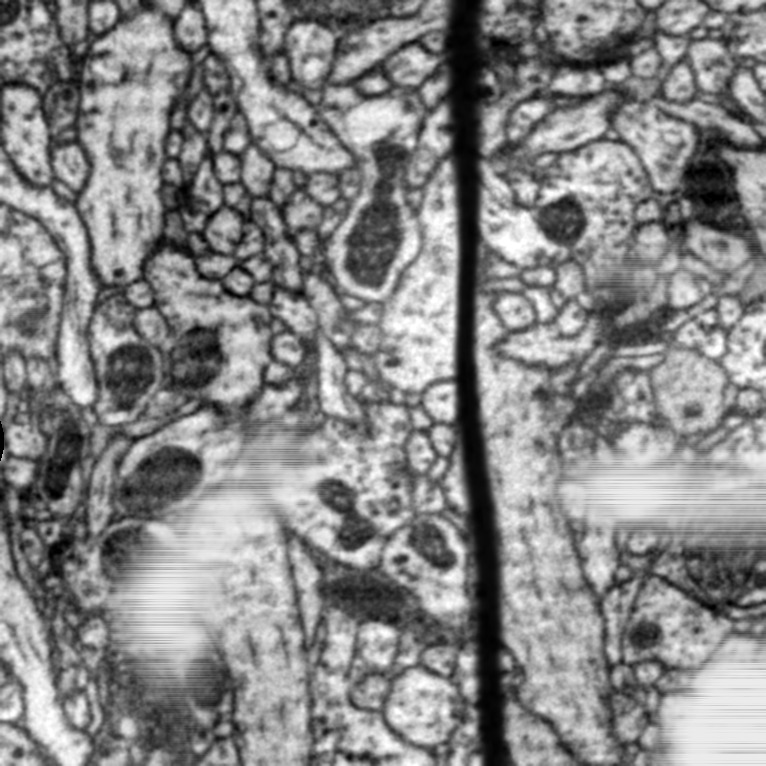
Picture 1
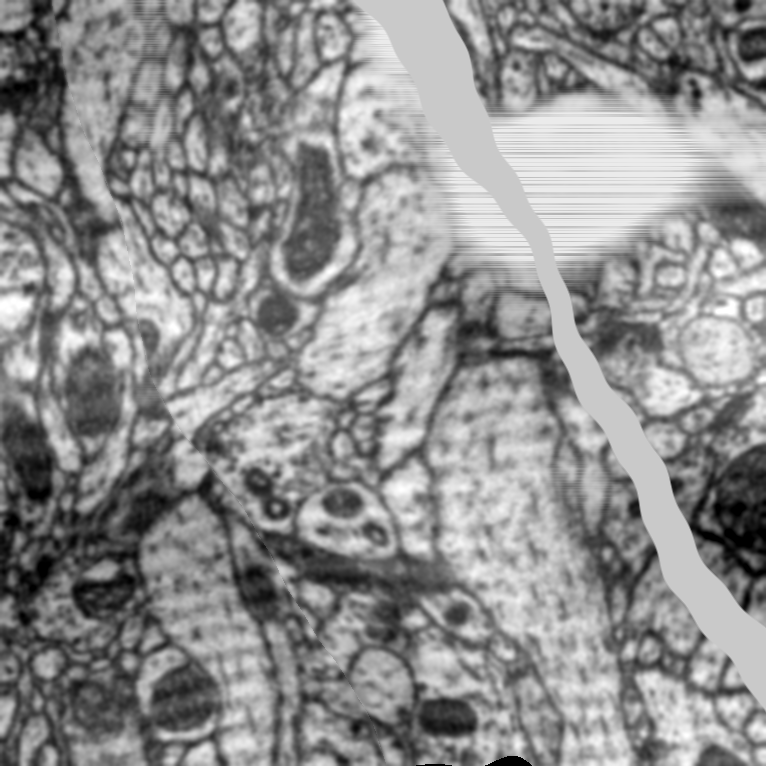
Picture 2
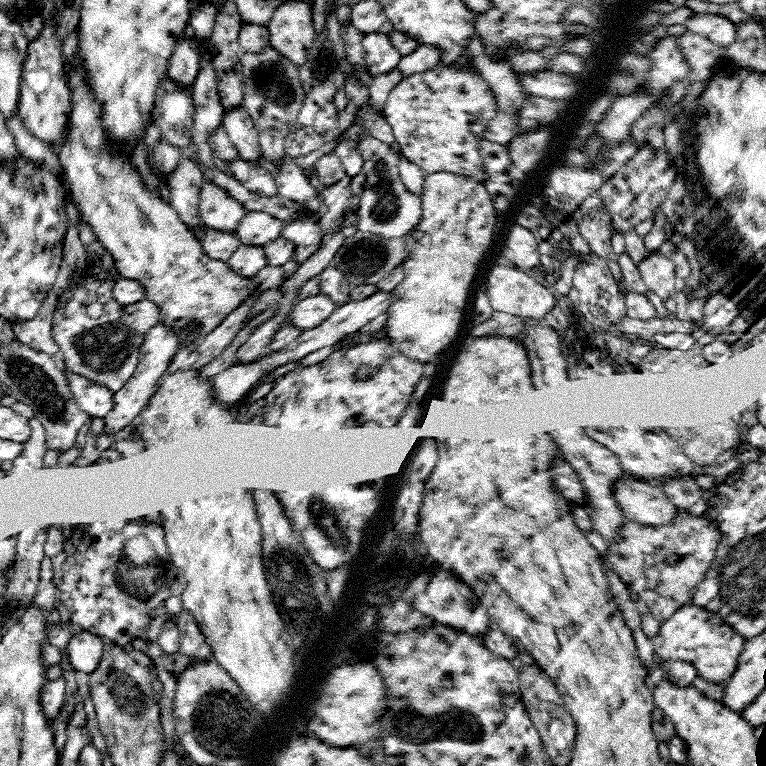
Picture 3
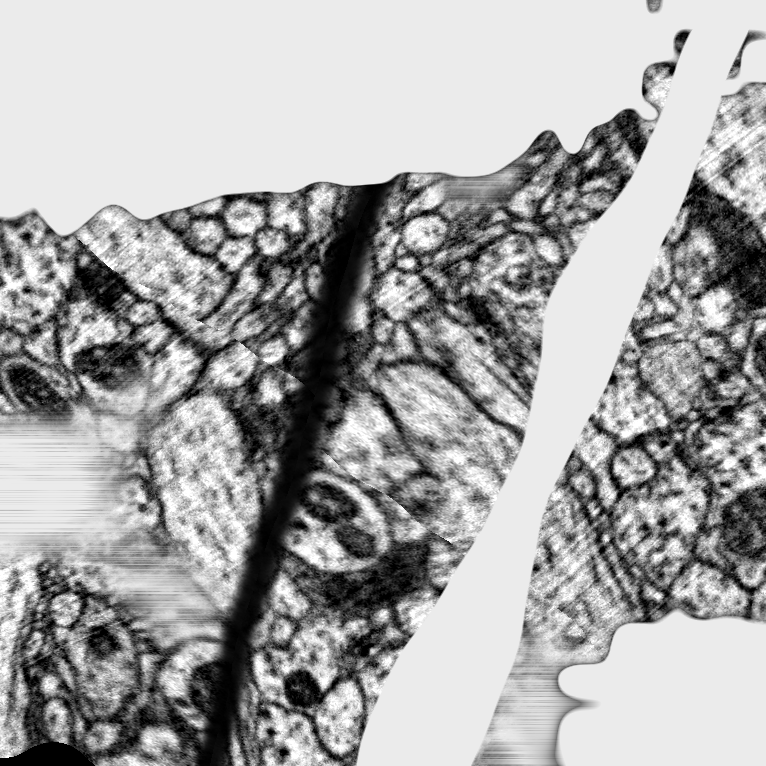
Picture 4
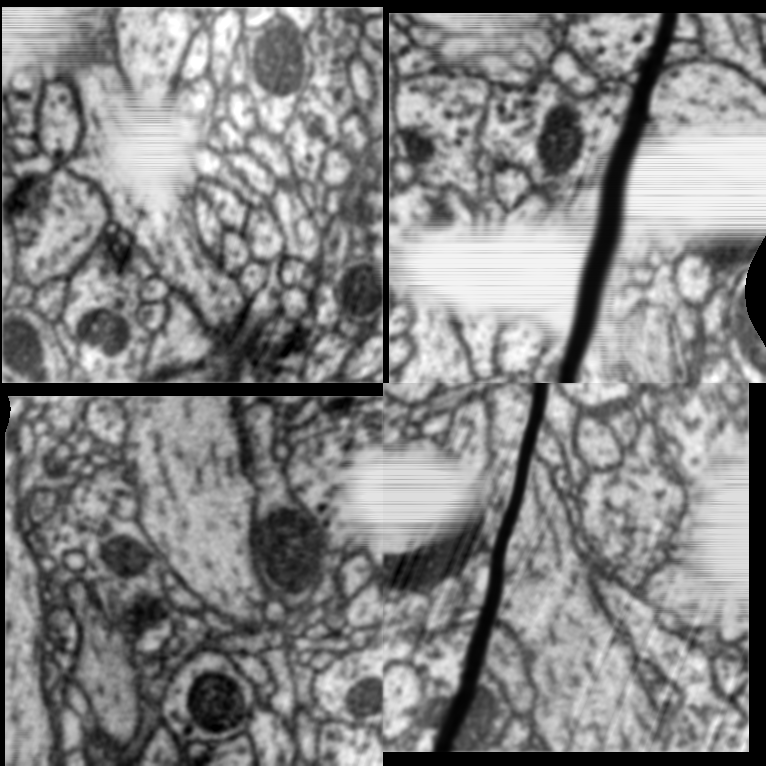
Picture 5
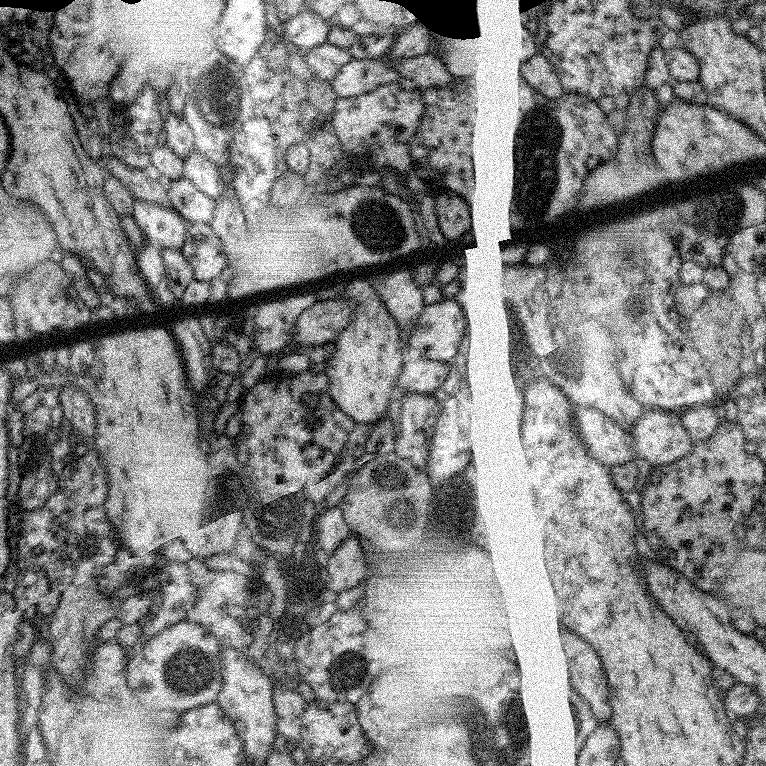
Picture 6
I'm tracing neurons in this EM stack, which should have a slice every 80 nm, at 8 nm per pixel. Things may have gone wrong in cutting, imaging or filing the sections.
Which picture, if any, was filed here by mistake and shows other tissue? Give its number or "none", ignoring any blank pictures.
none

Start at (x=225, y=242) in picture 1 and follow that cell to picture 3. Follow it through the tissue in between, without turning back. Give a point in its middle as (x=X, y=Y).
(x=220, y=211)

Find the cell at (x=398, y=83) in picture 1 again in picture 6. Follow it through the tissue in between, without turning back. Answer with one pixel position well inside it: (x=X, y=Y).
(x=325, y=61)

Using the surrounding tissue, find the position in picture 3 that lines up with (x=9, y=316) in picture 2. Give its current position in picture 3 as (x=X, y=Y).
(x=19, y=313)

